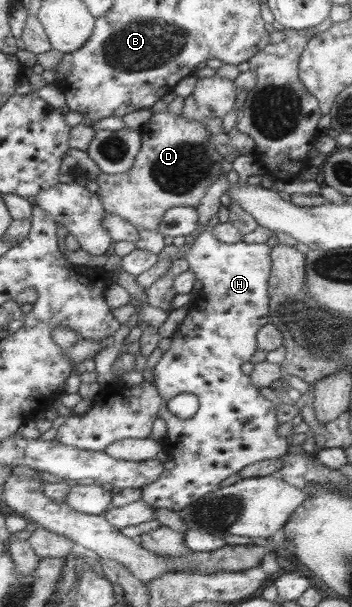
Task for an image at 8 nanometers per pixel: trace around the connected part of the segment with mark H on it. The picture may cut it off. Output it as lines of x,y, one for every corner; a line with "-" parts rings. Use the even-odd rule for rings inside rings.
210,230
200,232
192,241
192,246
182,258
186,259
188,268
194,272
196,279
200,280
200,292
208,308
191,308
185,314
170,336
170,348
161,354
154,365
153,374
147,375
162,400
168,400
180,393
188,393
198,399
198,408
190,418
176,418
166,409
164,403
160,405
159,417
165,421
166,426
166,442
162,442
162,446
168,455
172,456
171,460
176,466
160,474
155,482
141,490
141,499
148,507
176,512
196,502
202,495
217,489
222,480
238,473
244,466
286,455
288,442
286,438
279,437
276,431
276,407
272,401
262,397
258,389
250,384
249,376
240,371
240,366
250,360
257,348
258,329
270,320
267,280
270,276
271,248
264,243
246,244
242,241
224,244
216,240
-
194,312
200,312
200,320
196,320

